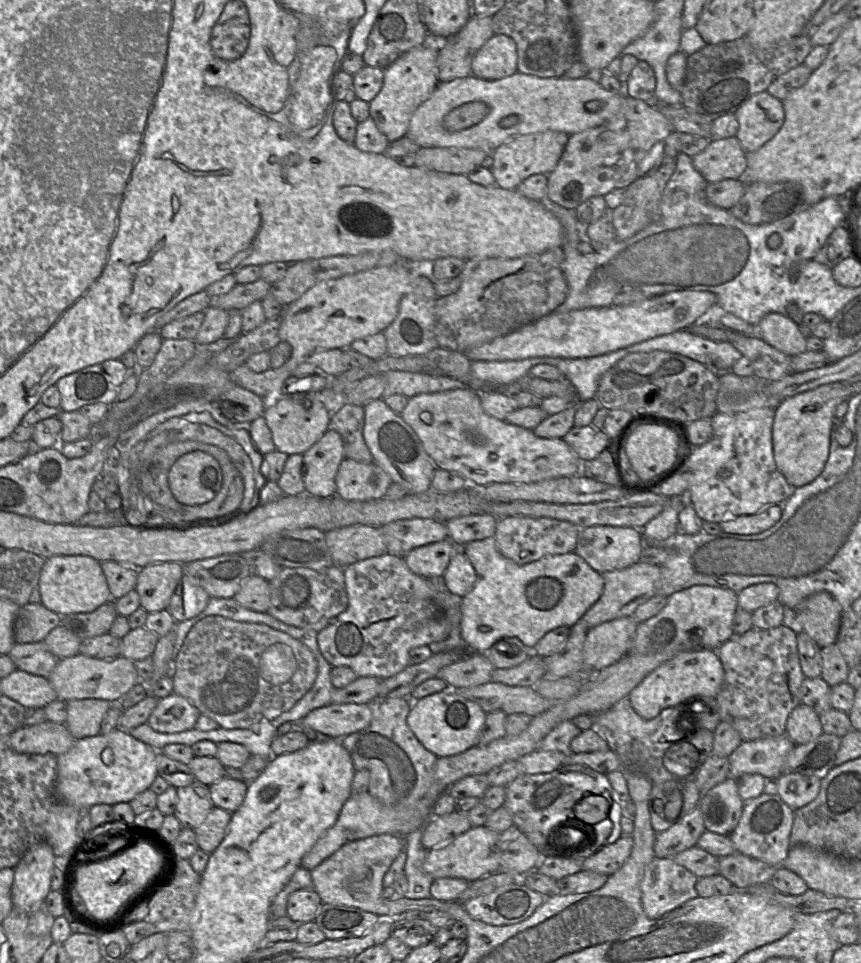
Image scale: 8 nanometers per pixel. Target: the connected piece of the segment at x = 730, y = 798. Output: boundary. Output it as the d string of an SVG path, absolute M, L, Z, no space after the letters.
M728 777L713 787L701 796L699 808L707 831L720 835L731 834L744 808L744 801L738 792L738 780Z

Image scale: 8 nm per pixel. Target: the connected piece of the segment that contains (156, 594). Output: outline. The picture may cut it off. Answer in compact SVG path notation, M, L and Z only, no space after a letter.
M162 562L139 568L136 591L140 607L148 613L167 609L170 599L183 577L183 564Z

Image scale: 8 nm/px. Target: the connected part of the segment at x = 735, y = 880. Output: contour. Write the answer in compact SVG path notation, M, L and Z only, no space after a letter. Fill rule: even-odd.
M740 853L719 858L719 874L727 878L735 889L770 882L776 868Z

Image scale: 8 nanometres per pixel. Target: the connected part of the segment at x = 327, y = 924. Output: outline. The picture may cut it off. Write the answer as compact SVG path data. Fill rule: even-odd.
M322 904L315 922L327 939L360 937L373 929L382 918L359 908Z

